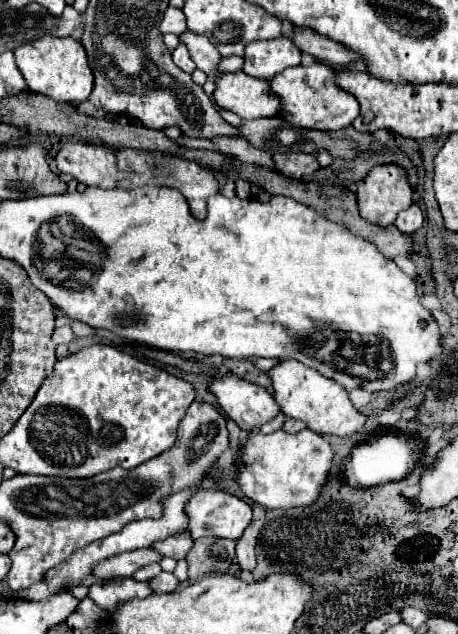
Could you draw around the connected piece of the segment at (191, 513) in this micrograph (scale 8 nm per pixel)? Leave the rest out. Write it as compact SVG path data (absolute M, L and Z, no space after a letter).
M203 489L203 491L197 491L197 495L193 495L187 501L185 515L189 519L187 533L191 535L191 539L199 539L199 537L239 539L251 521L251 507L243 499L231 493L225 493L221 489Z

